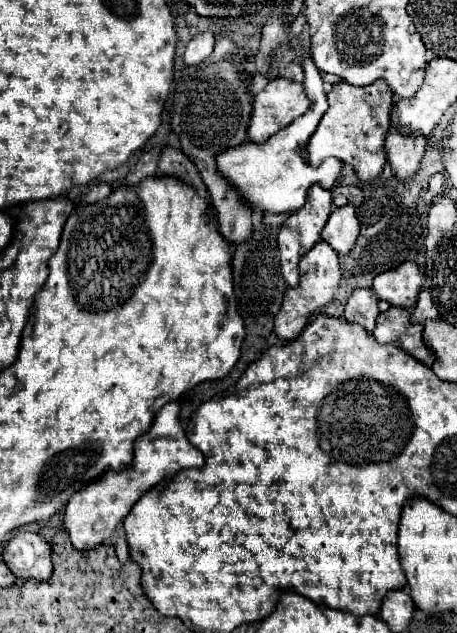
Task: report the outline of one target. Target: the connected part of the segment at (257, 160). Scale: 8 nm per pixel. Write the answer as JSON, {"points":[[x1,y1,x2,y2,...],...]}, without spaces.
{"points":[[308,54,302,62,302,68,304,68,302,84,312,102,310,108,298,120,294,120,290,126,286,126,280,132,276,132,274,136,270,136,266,142,262,142,262,144,244,142,244,144,228,148,216,156,216,170,220,172,220,176,224,176,230,182,230,186,238,192,238,196,242,200,246,200,248,208,252,208,252,210,262,210,262,212,272,212,272,214,294,212,294,210,302,208,302,204,306,200,306,190,314,182,326,190,330,190,336,184,342,162,328,158,326,162,322,162,320,166,314,168,314,166,306,164,306,158,302,156,306,140,312,136,314,128,318,126,318,120,322,118,322,114,328,108,326,94,322,90,320,70,314,66,314,60,310,60,310,58,312,56]]}

